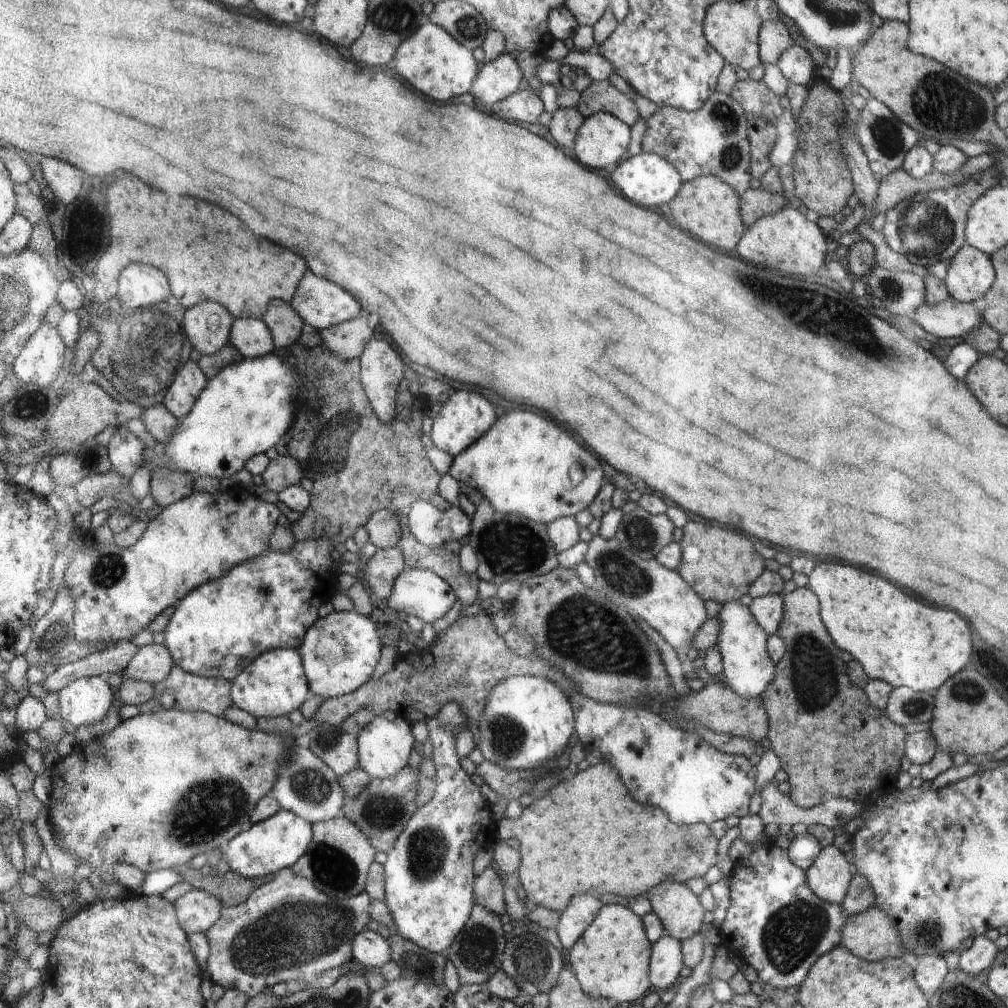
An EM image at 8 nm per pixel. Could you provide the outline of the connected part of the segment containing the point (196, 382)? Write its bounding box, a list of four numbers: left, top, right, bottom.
[165,360,209,422]

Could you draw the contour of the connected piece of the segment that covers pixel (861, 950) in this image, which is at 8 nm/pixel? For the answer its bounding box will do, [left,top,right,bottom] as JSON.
[840,907,906,962]

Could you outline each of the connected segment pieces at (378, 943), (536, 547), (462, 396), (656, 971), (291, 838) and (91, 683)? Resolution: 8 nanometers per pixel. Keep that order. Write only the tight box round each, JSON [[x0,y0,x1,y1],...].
[[353,930,392,968],[468,497,559,586],[431,390,496,458],[650,934,682,992],[223,809,313,878],[60,676,117,727]]

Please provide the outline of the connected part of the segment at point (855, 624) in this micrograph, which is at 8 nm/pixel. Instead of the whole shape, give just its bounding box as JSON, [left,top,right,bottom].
[809,564,970,693]

